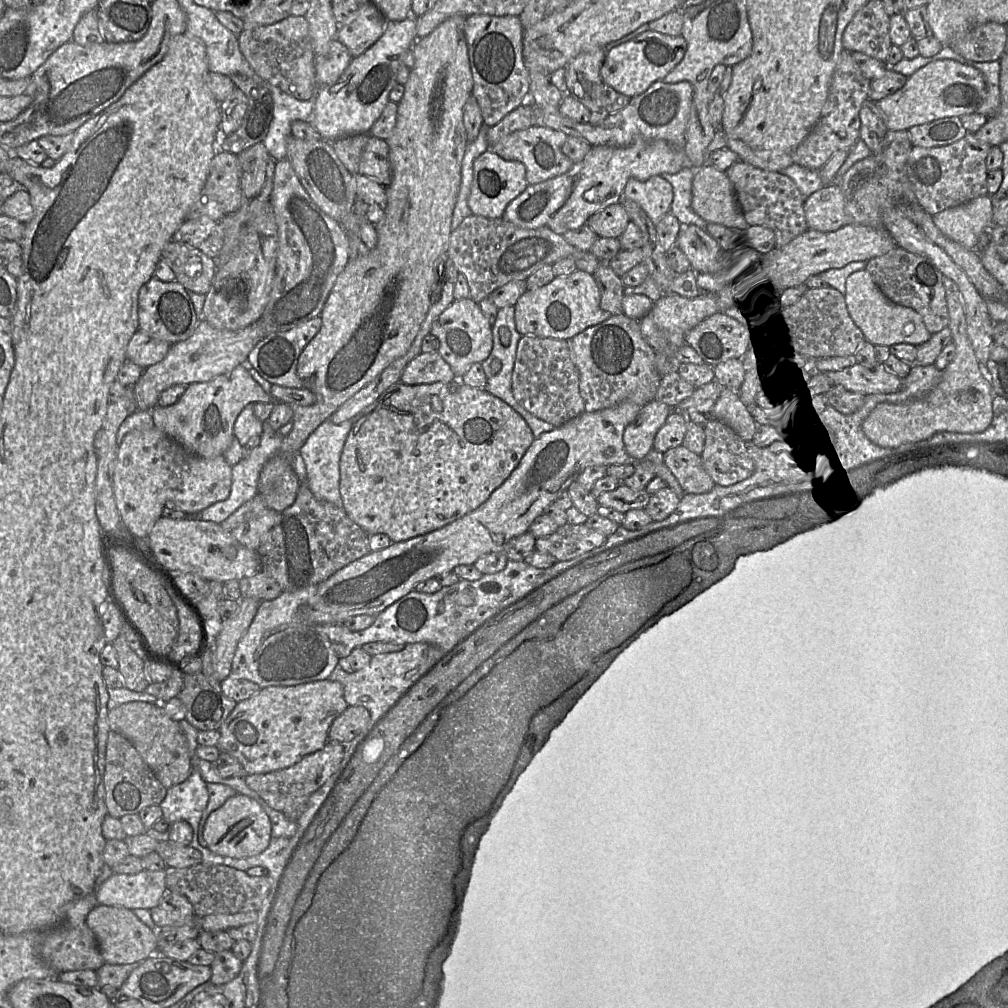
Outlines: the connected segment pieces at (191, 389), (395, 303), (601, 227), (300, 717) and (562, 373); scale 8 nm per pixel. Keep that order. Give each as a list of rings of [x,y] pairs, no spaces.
[[[246,364],[210,381],[187,386],[184,394],[173,405],[155,406],[151,411],[154,427],[183,446],[188,452],[205,459],[223,455],[234,438],[234,424],[248,404],[275,401],[252,378]]]
[[[456,15],[448,18],[437,28],[435,28],[429,35],[422,39],[418,39],[413,45],[413,54],[415,59],[414,67],[409,75],[408,81],[404,85],[405,90],[403,97],[397,104],[398,110],[396,126],[391,136],[386,140],[389,145],[389,160],[392,170],[392,179],[390,184],[386,187],[387,206],[384,218],[377,224],[374,224],[378,235],[377,245],[373,250],[369,252],[369,254],[349,260],[344,270],[338,275],[337,280],[319,316],[322,319],[321,328],[315,337],[304,348],[297,362],[298,376],[303,380],[305,389],[312,391],[316,395],[317,400],[311,406],[291,406],[293,410],[293,419],[291,421],[292,429],[284,438],[280,452],[274,455],[264,465],[260,474],[258,482],[258,493],[263,498],[266,506],[271,510],[277,511],[278,513],[281,513],[294,503],[300,487],[300,480],[292,469],[290,456],[294,453],[298,453],[309,436],[322,423],[328,420],[330,416],[346,400],[352,397],[367,383],[376,378],[394,360],[402,357],[407,353],[414,339],[416,338],[417,333],[419,332],[431,305],[434,302],[435,294],[437,293],[438,295],[439,263],[447,255],[448,251],[449,239],[452,233],[452,215],[461,185],[462,160],[468,146],[466,130],[463,123],[463,109],[467,100],[472,95],[474,83],[469,62],[467,42],[464,35],[464,27],[467,17],[468,16]]]
[[[614,203],[591,215],[588,225],[602,238],[618,238],[625,231],[630,217],[621,203]]]
[[[329,679],[261,688],[252,697],[236,704],[220,726],[217,747],[235,757],[248,775],[288,768],[328,743],[332,722],[347,707],[342,685]]]
[[[523,335],[517,345],[512,372],[511,389],[514,398],[529,412],[560,426],[585,411],[585,403],[580,393],[579,372],[572,361],[567,340]]]

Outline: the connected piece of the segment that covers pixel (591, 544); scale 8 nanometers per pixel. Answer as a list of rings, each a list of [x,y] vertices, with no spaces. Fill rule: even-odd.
[[[566,523],[551,535],[536,538],[535,550],[565,561],[602,546],[606,535],[583,524]]]

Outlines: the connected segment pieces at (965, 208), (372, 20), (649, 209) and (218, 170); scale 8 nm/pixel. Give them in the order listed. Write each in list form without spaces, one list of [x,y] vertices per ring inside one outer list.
[[[982,196],[945,209],[935,214],[932,220],[945,236],[967,249],[975,250],[981,234],[992,225],[993,208],[991,196]]]
[[[369,1],[360,5],[352,22],[339,26],[336,39],[349,49],[353,58],[356,58],[379,40],[388,22],[382,12]]]
[[[660,175],[647,180],[629,179],[624,188],[623,198],[636,202],[655,225],[664,215],[670,213],[673,188]]]
[[[217,151],[203,192],[217,200],[226,215],[237,211],[242,203],[238,155]]]

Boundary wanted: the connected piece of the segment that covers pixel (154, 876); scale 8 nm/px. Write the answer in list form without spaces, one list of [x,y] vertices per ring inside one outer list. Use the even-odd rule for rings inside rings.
[[[143,869],[137,874],[113,873],[94,894],[98,905],[151,910],[166,892],[165,869]]]

